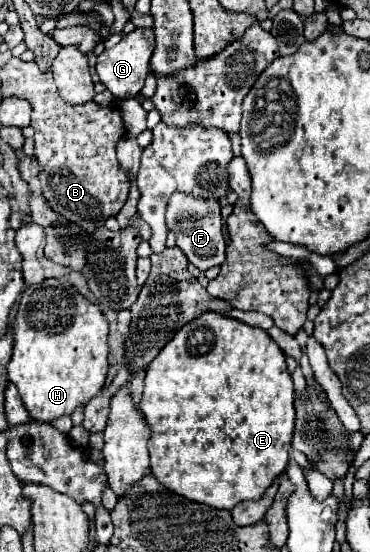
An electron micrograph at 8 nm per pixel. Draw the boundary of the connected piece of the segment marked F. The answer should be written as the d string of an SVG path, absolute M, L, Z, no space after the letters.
M174 194L174 198L170 198L166 222L176 234L176 244L180 246L180 250L202 272L212 266L220 266L226 260L226 242L222 234L218 202L206 202L202 198L186 198L186 194Z

